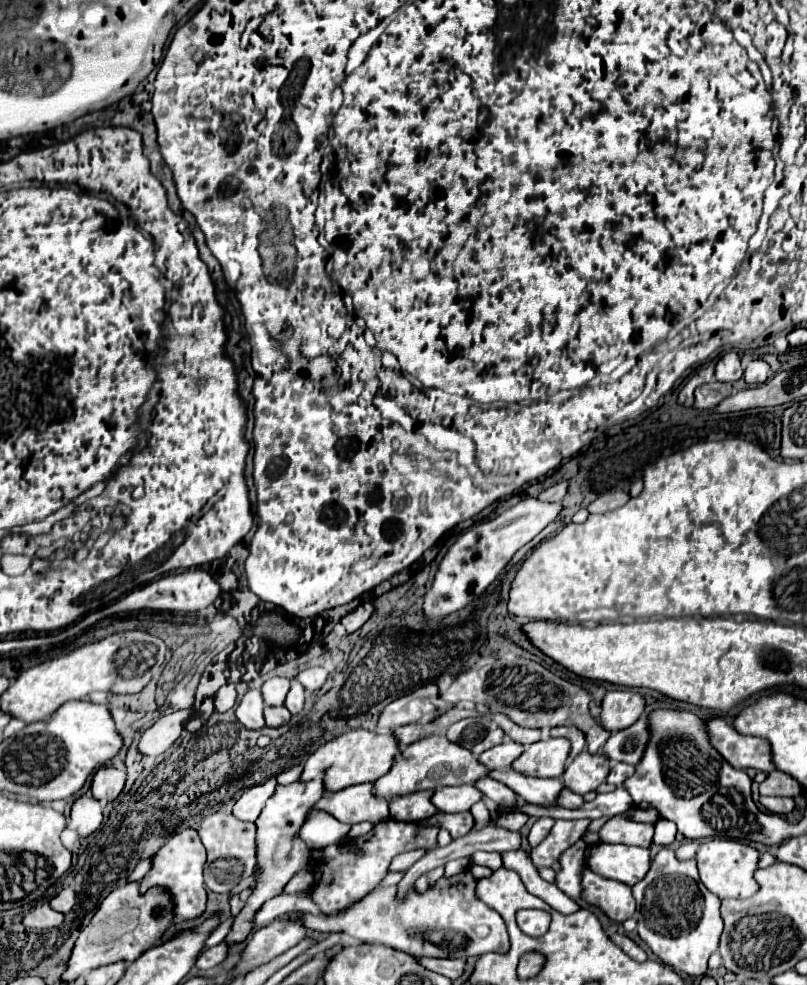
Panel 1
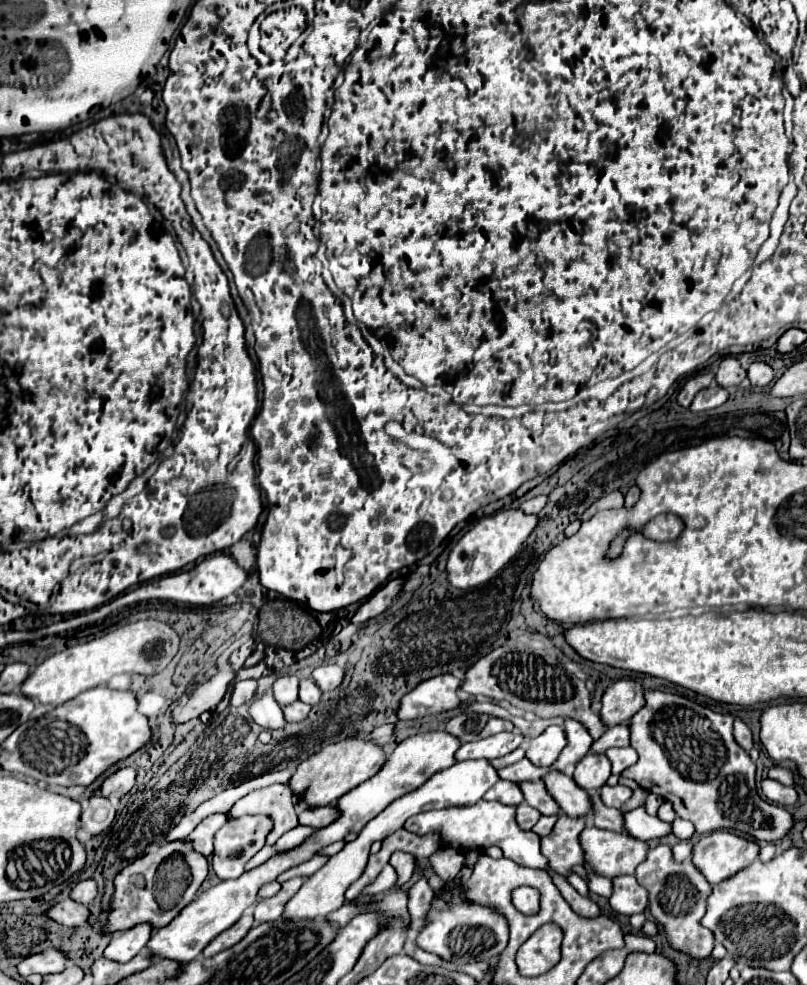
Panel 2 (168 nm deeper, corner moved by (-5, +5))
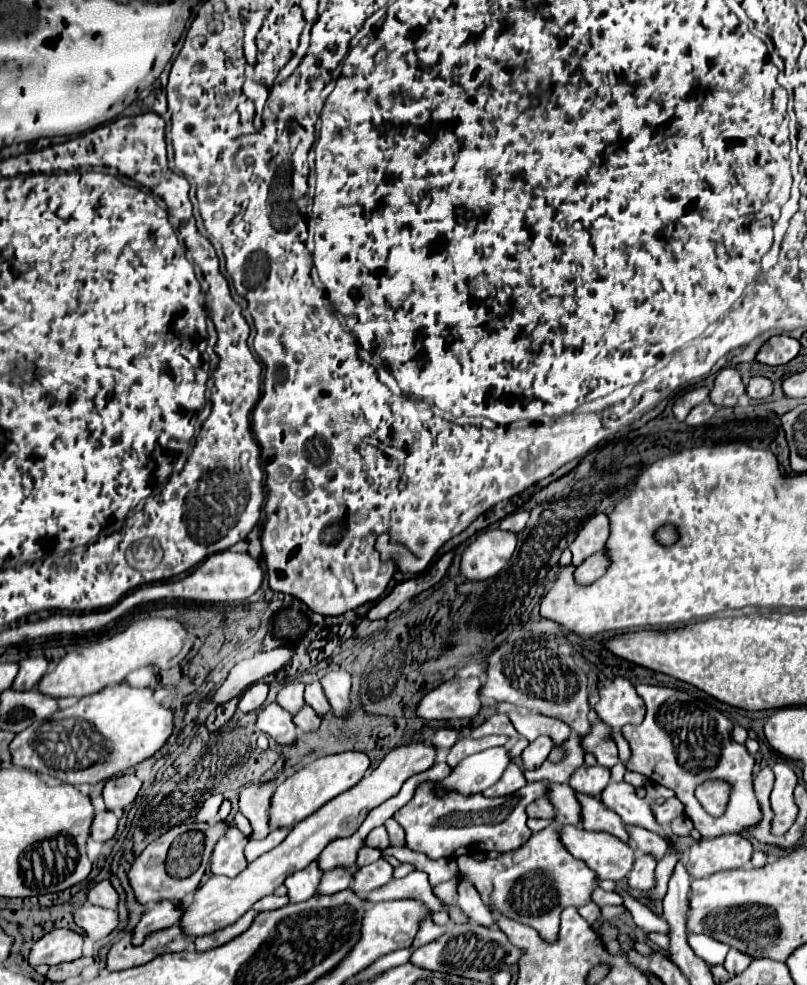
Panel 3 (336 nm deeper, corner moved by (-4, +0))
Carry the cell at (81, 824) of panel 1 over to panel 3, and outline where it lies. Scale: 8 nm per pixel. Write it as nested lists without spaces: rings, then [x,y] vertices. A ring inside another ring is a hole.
[[[109,810],[97,812],[93,826],[91,826],[91,838],[99,840],[99,842],[111,840],[117,832],[117,822],[119,822],[119,818],[113,812],[109,812]]]

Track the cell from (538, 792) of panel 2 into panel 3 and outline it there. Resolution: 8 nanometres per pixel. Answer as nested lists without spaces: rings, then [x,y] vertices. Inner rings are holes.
[[[551,784],[549,798],[557,808],[559,824],[573,824],[573,826],[581,824],[581,804],[577,802],[577,796],[569,788],[569,784]]]

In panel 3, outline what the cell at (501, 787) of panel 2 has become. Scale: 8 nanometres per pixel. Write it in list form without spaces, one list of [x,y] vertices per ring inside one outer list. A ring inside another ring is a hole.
[[[511,762],[507,766],[507,770],[503,772],[503,776],[489,788],[485,790],[485,796],[507,796],[507,794],[513,794],[515,790],[519,790],[521,786],[525,786],[525,776],[523,776],[523,770]]]

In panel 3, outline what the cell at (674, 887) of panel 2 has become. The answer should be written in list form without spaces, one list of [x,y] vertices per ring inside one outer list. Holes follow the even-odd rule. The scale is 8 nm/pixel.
[[[637,854],[633,868],[627,876],[629,888],[637,888],[637,890],[649,890],[655,886],[655,866],[657,860],[649,854]]]

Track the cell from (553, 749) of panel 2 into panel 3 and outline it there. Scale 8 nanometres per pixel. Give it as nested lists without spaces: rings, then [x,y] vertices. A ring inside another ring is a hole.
[[[539,736],[537,740],[533,740],[523,752],[521,752],[521,762],[523,762],[523,770],[535,770],[539,768],[549,752],[553,748],[553,740],[549,736]]]

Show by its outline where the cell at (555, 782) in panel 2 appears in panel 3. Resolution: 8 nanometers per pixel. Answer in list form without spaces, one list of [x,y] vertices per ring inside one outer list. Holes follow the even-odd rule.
[[[577,794],[577,800],[581,802],[581,816],[583,816],[583,828],[585,830],[601,830],[617,836],[623,842],[629,842],[629,832],[621,818],[613,814],[613,810],[607,810],[601,800],[585,794]]]

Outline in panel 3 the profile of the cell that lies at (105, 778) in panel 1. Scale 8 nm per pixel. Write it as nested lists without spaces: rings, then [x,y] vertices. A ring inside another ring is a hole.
[[[135,774],[115,776],[115,778],[107,780],[107,784],[103,788],[105,806],[109,810],[123,810],[125,806],[129,806],[135,800],[139,790],[141,790],[141,780]]]

